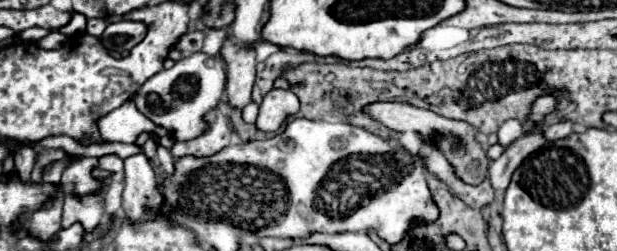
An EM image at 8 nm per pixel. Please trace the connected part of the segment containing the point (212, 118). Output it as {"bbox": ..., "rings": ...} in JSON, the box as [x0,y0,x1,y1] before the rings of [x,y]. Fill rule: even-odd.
{"bbox":[171,108,235,158],"rings":[[[213,108],[207,112],[207,132],[203,136],[197,136],[195,140],[177,142],[171,152],[175,158],[181,156],[211,156],[219,152],[221,148],[235,142],[235,130],[231,126],[231,120],[227,114],[223,114],[221,108]]]}

